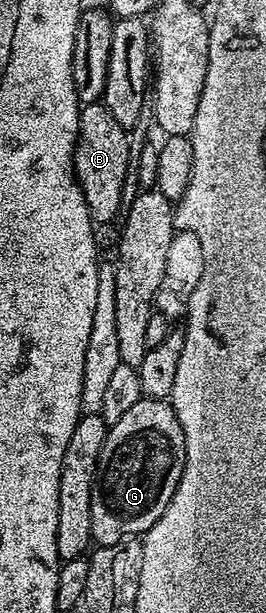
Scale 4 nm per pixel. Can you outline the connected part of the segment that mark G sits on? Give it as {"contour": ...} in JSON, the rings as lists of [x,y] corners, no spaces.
{"contour":[[[144,397],[107,430],[93,491],[93,535],[96,546],[142,535],[161,519],[185,467],[185,431],[166,400]]]}

